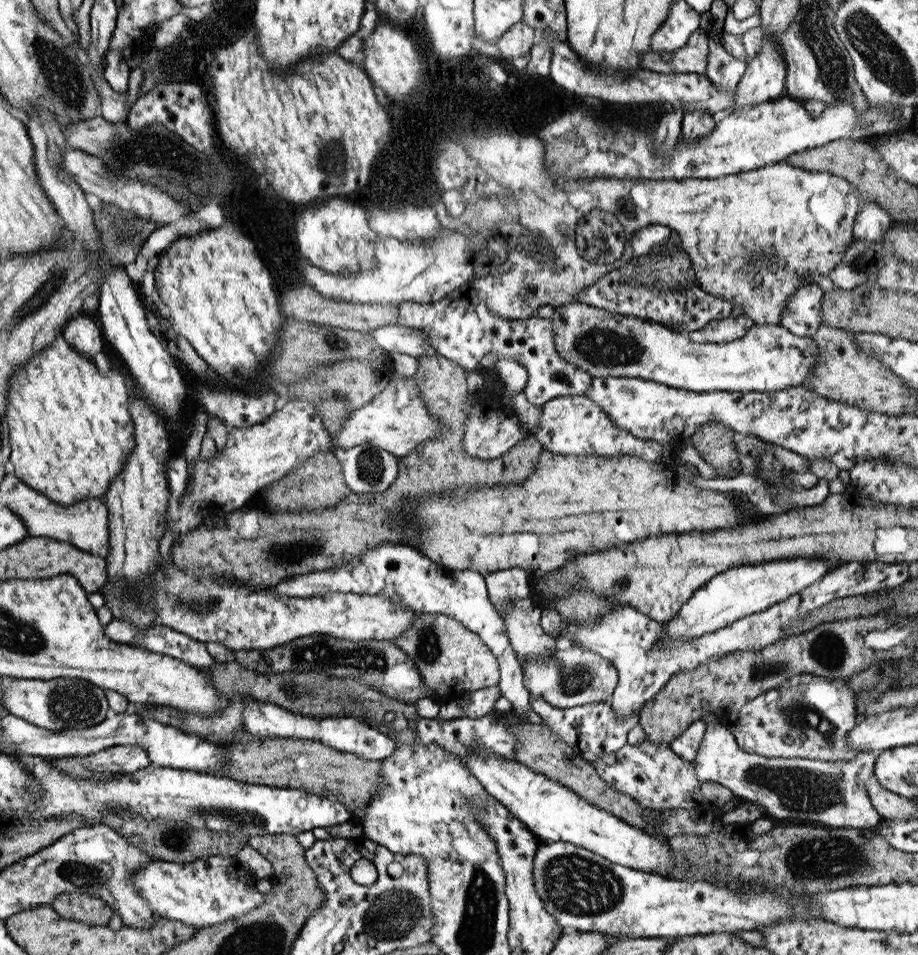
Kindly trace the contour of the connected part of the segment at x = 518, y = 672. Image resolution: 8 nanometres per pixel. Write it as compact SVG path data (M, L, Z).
M387 542L371 548L350 562L320 572L293 576L273 586L280 595L306 598L330 592L354 593L355 595L382 595L390 592L393 603L415 613L440 613L461 622L489 646L499 664L501 696L513 704L514 710L525 721L536 721L530 706L531 692L522 683L523 665L516 657L507 635L507 626L496 607L490 602L485 577L473 570L449 570L428 558L420 549L404 544Z

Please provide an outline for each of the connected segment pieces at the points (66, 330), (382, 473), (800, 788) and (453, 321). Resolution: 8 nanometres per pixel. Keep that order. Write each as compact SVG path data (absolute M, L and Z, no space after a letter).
M82 310L60 332L69 341L69 344L73 345L73 348L89 358L94 358L105 343L95 320L89 313Z
M354 446L332 450L340 461L349 492L370 494L384 492L399 472L399 458L386 450L371 446Z
M721 724L705 729L695 769L701 784L716 781L752 803L764 807L764 815L773 818L798 818L820 822L824 827L862 828L880 832L881 816L874 810L865 784L874 775L878 753L860 751L848 762L826 762L806 758L766 758L744 752L734 735Z
M473 281L463 284L438 302L400 302L397 325L428 333L439 355L469 371L478 369L480 360L494 352L498 359L515 358L528 373L528 384L523 392L528 402L534 406L544 406L550 400L559 397L584 395L593 380L584 369L570 364L559 355L555 349L550 319L531 316L528 319L509 320L499 317L479 298Z

